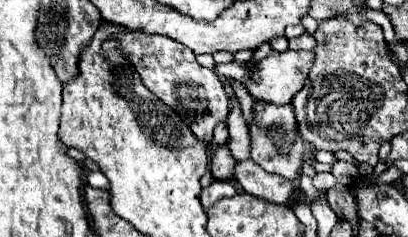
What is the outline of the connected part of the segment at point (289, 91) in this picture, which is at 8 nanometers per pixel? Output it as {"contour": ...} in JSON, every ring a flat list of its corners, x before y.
{"contour":[[273,51,267,59,259,61,255,65,255,71,245,71,245,63,215,63,215,71,225,75,225,77,233,77,237,81,241,81,249,95,255,99,263,99,263,101,271,101,271,103,289,103,291,97,301,91,301,87,305,85,307,73,313,67,313,51]]}

